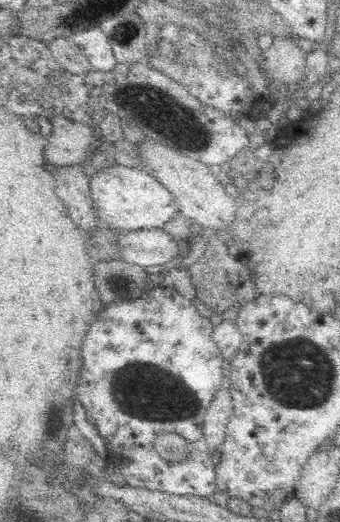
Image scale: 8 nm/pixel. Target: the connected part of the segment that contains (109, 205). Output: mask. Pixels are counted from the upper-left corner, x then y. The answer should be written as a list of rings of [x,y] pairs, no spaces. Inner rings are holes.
[[[106,166],[90,179],[90,193],[96,217],[114,230],[152,230],[162,228],[179,214],[174,195],[150,174],[126,166]]]

